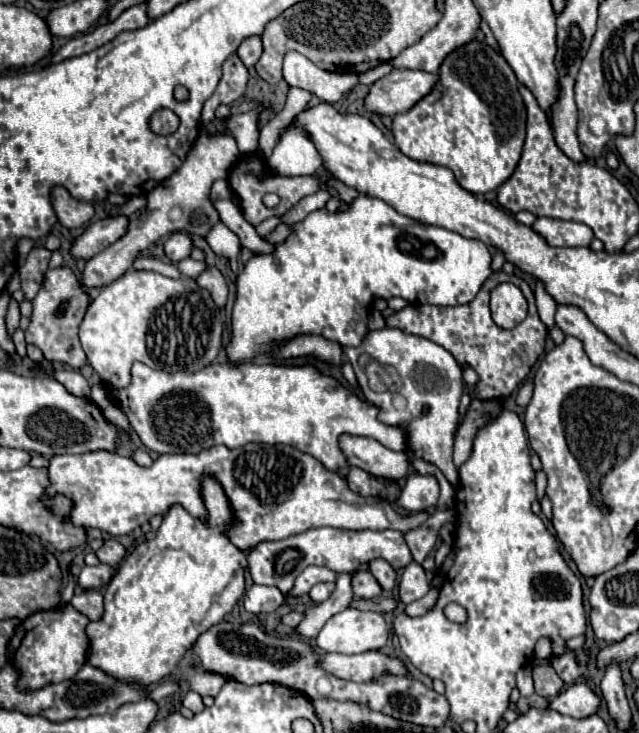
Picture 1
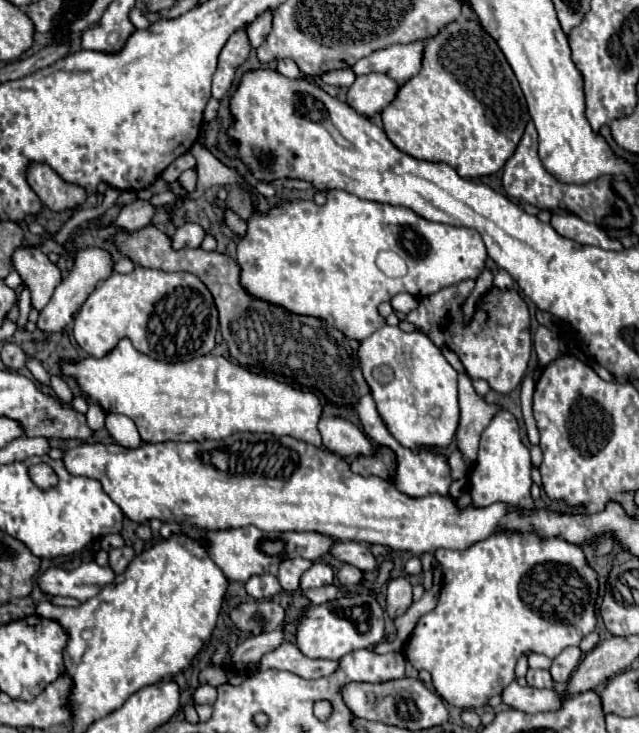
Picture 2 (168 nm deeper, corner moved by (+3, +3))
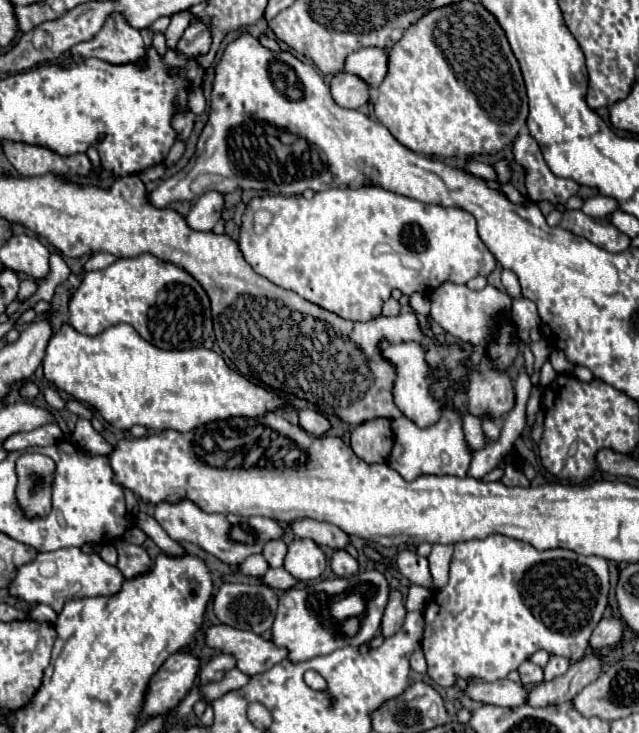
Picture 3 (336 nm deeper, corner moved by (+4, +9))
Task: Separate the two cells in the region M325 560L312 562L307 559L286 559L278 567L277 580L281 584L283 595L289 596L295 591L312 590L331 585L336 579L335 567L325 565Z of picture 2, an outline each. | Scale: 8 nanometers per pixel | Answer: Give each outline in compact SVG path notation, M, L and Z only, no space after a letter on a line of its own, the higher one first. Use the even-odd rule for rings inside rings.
M301 557L286 559L281 563L278 567L277 580L281 584L283 595L289 596L301 590L301 577L311 565L312 561Z
M317 560L313 562L311 568L309 568L301 577L301 591L318 589L331 585L336 579L335 567L331 569L329 565L325 565L325 560Z

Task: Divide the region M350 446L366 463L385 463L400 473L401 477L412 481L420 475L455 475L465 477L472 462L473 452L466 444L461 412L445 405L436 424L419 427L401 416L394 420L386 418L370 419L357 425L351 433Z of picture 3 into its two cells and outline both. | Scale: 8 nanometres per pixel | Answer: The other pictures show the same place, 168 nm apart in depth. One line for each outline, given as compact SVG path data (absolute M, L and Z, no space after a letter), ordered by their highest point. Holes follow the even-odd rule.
M448 405L442 407L439 421L430 425L430 427L419 427L414 421L405 416L391 420L391 426L395 441L388 456L387 465L400 473L400 476L404 479L412 481L420 475L467 476L473 452L464 438L462 414L455 408Z
M377 418L357 425L351 433L349 444L357 457L366 463L376 464L387 462L394 441L391 420Z

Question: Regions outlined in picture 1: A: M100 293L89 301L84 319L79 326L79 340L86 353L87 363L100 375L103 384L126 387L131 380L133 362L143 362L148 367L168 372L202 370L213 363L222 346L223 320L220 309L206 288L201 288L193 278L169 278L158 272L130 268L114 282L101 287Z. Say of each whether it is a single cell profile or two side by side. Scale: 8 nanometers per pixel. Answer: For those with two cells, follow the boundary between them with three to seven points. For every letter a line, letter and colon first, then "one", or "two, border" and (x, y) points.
A: one

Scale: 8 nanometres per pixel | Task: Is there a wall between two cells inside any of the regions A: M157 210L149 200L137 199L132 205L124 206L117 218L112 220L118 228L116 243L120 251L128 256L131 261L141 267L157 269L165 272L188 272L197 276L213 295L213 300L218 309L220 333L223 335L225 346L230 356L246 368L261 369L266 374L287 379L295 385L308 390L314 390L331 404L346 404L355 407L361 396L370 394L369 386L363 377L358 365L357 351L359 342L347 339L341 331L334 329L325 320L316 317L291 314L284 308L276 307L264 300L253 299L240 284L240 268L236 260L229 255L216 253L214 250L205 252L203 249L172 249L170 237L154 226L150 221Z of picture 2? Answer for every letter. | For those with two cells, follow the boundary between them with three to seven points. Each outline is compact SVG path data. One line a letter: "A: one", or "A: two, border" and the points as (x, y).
A: two, border (149, 226), (147, 225), (138, 230), (119, 231)

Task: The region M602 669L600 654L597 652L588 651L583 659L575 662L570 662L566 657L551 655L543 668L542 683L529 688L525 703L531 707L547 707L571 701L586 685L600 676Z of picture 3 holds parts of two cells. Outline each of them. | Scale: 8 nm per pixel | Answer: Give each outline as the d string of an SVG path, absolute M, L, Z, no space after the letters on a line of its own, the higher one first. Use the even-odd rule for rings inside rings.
M588 651L580 661L571 662L564 675L529 688L525 703L531 707L547 707L571 701L586 685L600 676L602 669L600 654Z
M551 655L547 665L543 668L543 681L552 681L552 679L564 675L568 672L570 664L570 660L566 657Z

